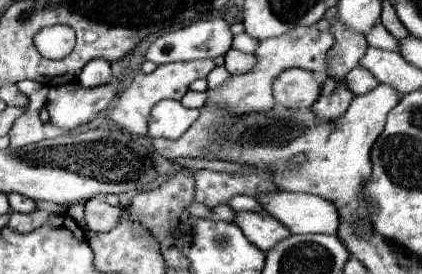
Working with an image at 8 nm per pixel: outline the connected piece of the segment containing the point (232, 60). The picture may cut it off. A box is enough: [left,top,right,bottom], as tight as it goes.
[224,50,256,74]

